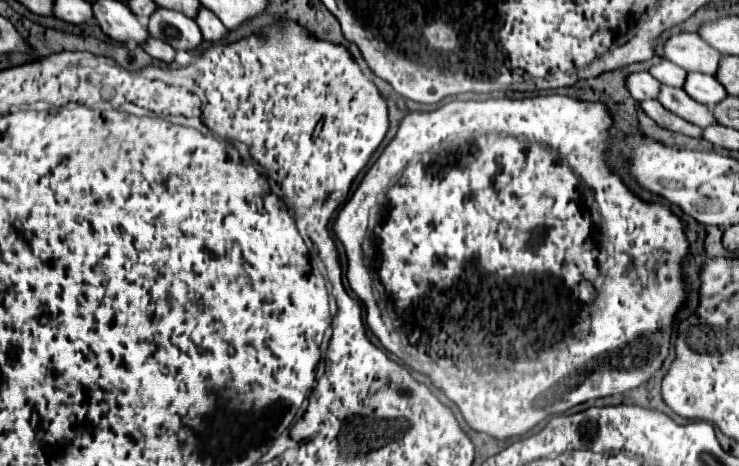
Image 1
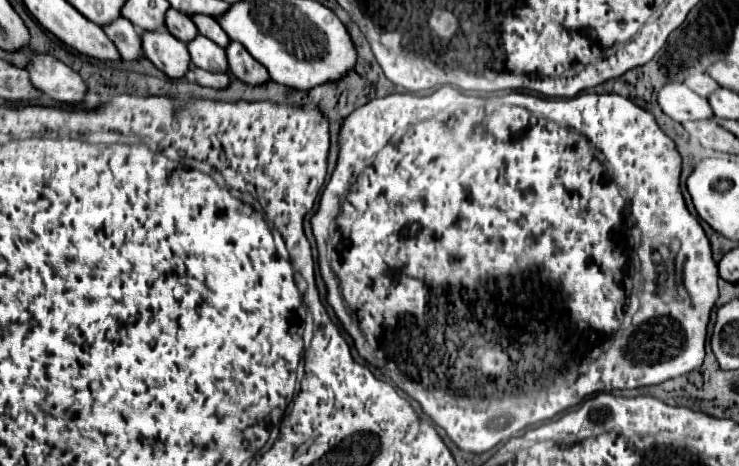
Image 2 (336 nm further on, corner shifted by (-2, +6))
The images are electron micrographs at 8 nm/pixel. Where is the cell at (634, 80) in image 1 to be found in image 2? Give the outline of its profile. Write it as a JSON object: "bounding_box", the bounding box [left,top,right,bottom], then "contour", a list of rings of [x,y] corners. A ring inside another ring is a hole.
{"bounding_box":[658,82,712,122],"contour":[[[668,82],[658,94],[658,104],[666,116],[676,122],[688,120],[708,120],[712,118],[712,110],[706,98],[694,94],[686,84]]]}

